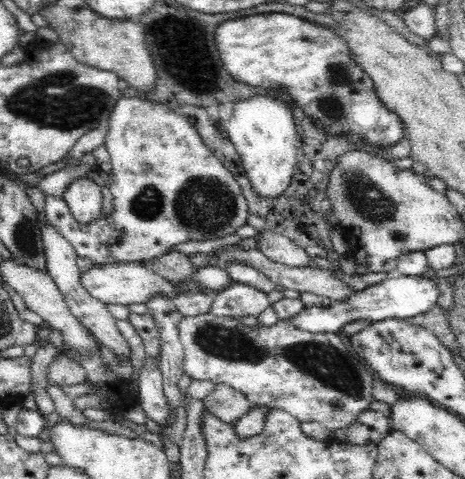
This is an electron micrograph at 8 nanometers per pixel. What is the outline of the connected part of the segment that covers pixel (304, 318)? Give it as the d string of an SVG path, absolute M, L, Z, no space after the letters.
M397 273L363 291L356 292L344 301L333 301L330 307L305 307L297 317L284 320L301 331L311 333L338 333L344 325L354 321L380 322L386 319L408 320L410 317L430 311L437 304L439 290L432 278L407 277Z

